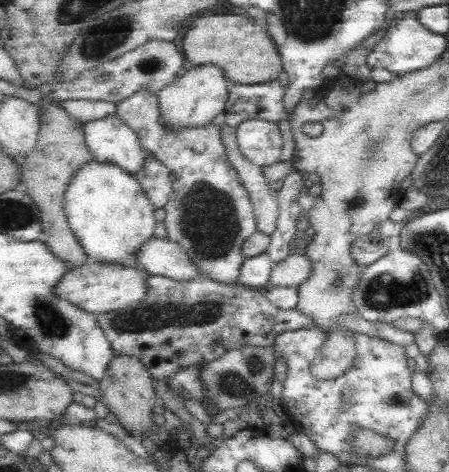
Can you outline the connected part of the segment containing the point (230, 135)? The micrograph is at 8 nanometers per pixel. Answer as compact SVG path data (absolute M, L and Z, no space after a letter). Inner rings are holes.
M221 115L214 120L220 128L220 138L224 144L224 152L228 162L234 166L238 177L250 198L252 212L256 220L256 230L268 236L276 229L279 205L274 196L274 191L265 180L262 168L250 163L239 150L237 144L236 128L225 125Z

